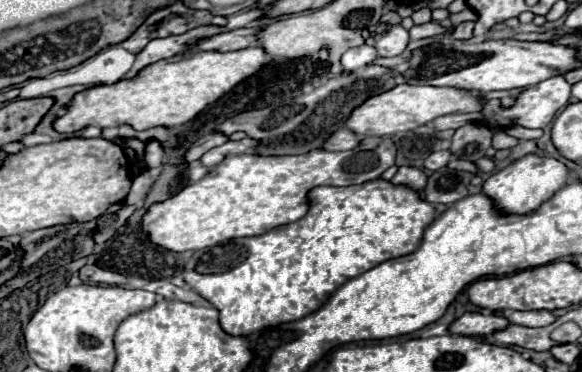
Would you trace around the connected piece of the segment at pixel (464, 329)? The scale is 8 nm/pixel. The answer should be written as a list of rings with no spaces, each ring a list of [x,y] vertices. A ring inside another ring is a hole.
[[[465,313],[449,327],[449,331],[455,335],[465,335],[465,337],[487,337],[487,335],[493,335],[495,331],[503,331],[507,327],[509,327],[509,321],[505,317]]]

